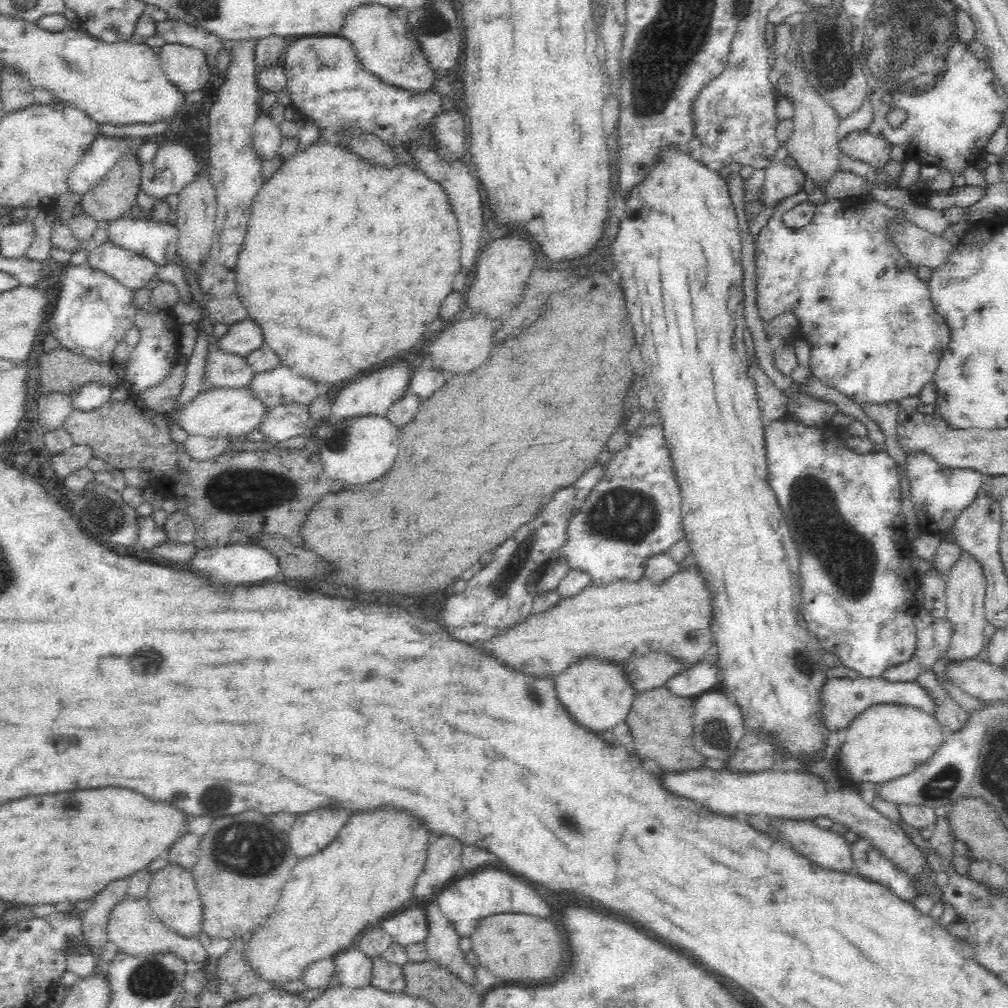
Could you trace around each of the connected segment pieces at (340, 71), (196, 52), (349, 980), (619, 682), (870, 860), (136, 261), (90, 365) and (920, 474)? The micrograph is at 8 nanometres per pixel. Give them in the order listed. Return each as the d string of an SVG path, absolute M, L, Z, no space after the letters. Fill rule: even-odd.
M338 34L308 35L291 39L285 49L283 67L285 68L287 87L292 92L291 104L296 108L297 113L303 112L310 118L317 120L320 126L327 128L327 131L321 134L320 139L343 144L332 130L340 124L353 124L371 130L387 145L395 146L397 144L407 148L406 140L408 140L410 132L414 130L414 126L424 124L424 122L433 122L441 144L441 152L445 152L446 156L453 156L453 158L464 156L466 148L462 148L462 146L464 146L464 134L467 134L467 130L464 130L464 118L456 110L444 110L442 99L446 95L430 89L415 92L382 82L375 74L364 70L356 56L355 46Z
M166 43L158 54L168 80L184 96L198 92L214 77L214 67L207 54L198 48L183 44Z
M350 948L334 959L335 971L342 987L348 989L372 987L373 958L366 956L359 948Z
M594 652L583 653L558 672L555 677L558 698L565 707L586 728L603 732L614 724L625 720L633 707L633 700L638 694L629 673L625 671L625 661L616 657L604 657Z
M858 838L849 844L850 859L852 859L853 872L864 876L875 883L880 883L890 889L898 898L908 901L914 897L916 891L910 883L906 882L906 875L892 866L890 861L882 858L866 840Z
M110 241L94 245L86 262L109 273L130 291L143 288L150 279L155 279L159 267L147 256Z
M57 347L50 352L42 352L40 360L38 360L38 375L40 395L47 395L50 393L71 393L78 390L80 386L90 382L90 380L102 380L106 384L116 384L116 370L118 364L115 363L114 368L103 367L100 364L94 363L92 360L81 358L71 354L64 348Z
M924 454L907 456L907 474L911 501L915 514L924 530L939 532L941 535L949 532L954 518L974 500L978 488L983 486L981 473L970 469L946 469L938 466L930 456Z

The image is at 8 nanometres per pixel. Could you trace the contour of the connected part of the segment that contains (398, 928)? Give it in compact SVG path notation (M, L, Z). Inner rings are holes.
M410 907L404 913L380 923L384 929L400 946L422 944L429 935L428 913L424 908Z

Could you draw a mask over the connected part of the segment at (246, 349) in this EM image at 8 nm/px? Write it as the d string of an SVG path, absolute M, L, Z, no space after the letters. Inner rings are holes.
M251 317L230 325L228 333L221 338L221 348L228 350L228 353L246 357L264 343L264 329Z

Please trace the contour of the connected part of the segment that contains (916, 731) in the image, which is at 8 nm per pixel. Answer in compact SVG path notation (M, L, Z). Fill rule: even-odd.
M877 704L867 708L857 716L846 730L846 740L838 753L841 766L846 768L854 781L884 783L900 776L905 776L921 767L932 755L945 743L941 724L934 718L932 713L925 709L906 706L903 704Z

